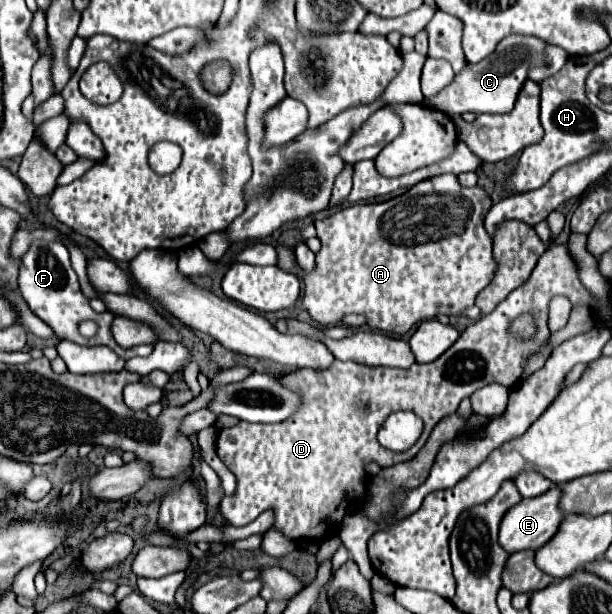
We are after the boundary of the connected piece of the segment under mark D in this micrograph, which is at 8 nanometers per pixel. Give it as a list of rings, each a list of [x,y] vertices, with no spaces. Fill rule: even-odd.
[[[552,244],[520,288],[512,290],[490,314],[470,324],[460,338],[430,364],[412,364],[408,370],[402,370],[334,360],[328,370],[302,368],[282,374],[280,384],[286,388],[320,388],[320,392],[300,390],[302,406],[284,422],[238,422],[232,428],[220,430],[216,452],[238,480],[236,492],[224,496],[220,502],[220,512],[226,522],[232,526],[246,526],[264,510],[272,510],[272,528],[290,540],[324,540],[334,536],[348,508],[354,504],[360,506],[366,498],[366,464],[376,462],[378,466],[392,466],[412,460],[426,444],[432,428],[444,416],[454,414],[462,398],[492,382],[508,388],[518,382],[526,358],[538,352],[548,340],[548,302],[556,294],[570,298],[572,304],[594,306],[594,298],[582,286],[568,250]],[[526,312],[532,312],[536,318],[536,334],[530,340],[518,340],[510,334],[510,326]],[[396,410],[418,412],[426,424],[410,452],[388,452],[376,440],[380,424]],[[344,502],[346,512],[340,510]]]

